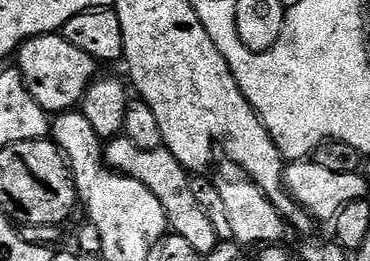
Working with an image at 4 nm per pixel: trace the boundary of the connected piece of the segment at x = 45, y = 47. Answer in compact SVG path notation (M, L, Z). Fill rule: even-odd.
M59 32L44 33L41 37L32 37L18 50L18 68L30 95L49 115L59 115L75 110L83 102L84 93L93 81L97 80L98 62L86 51L74 47Z

